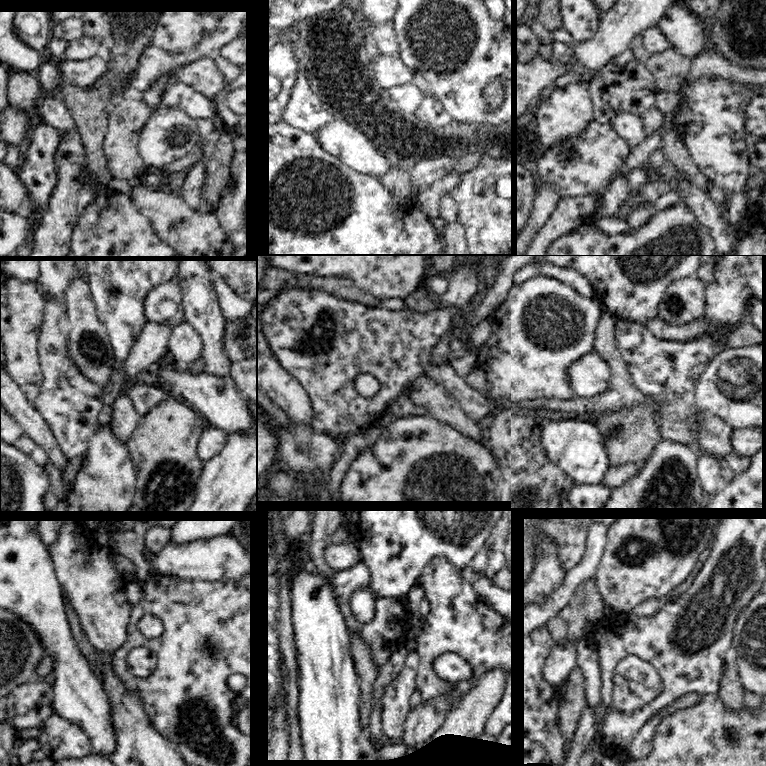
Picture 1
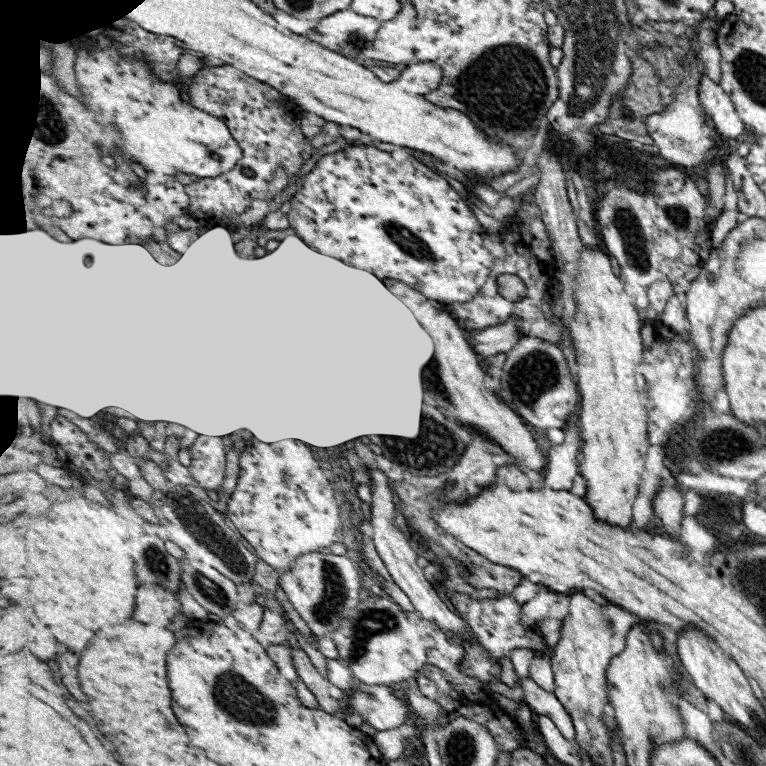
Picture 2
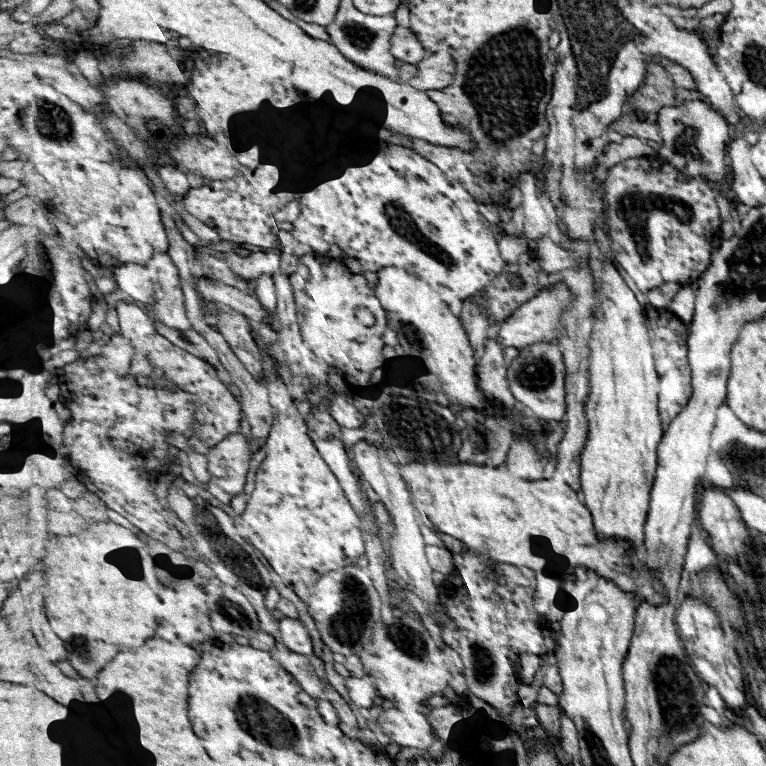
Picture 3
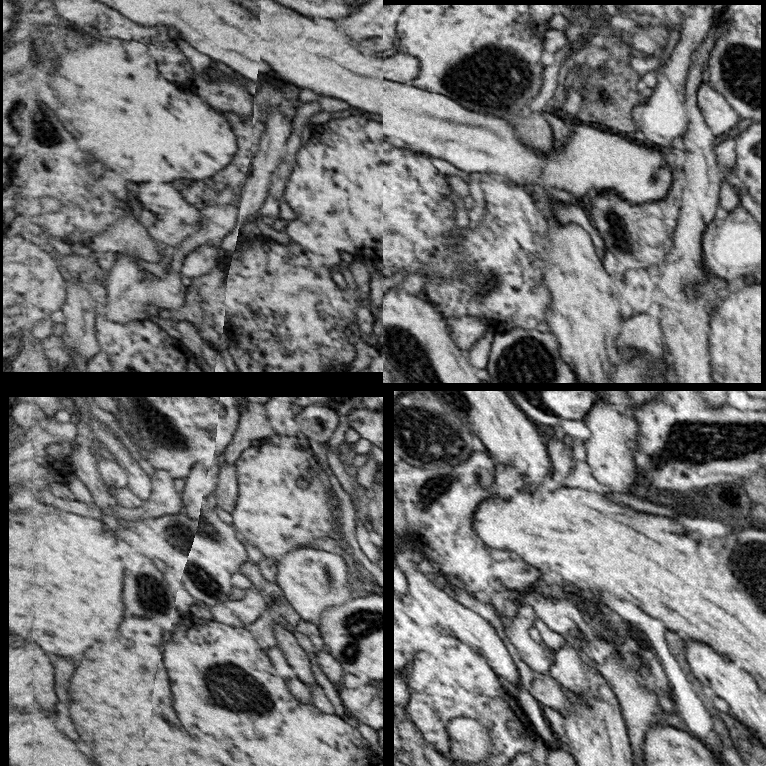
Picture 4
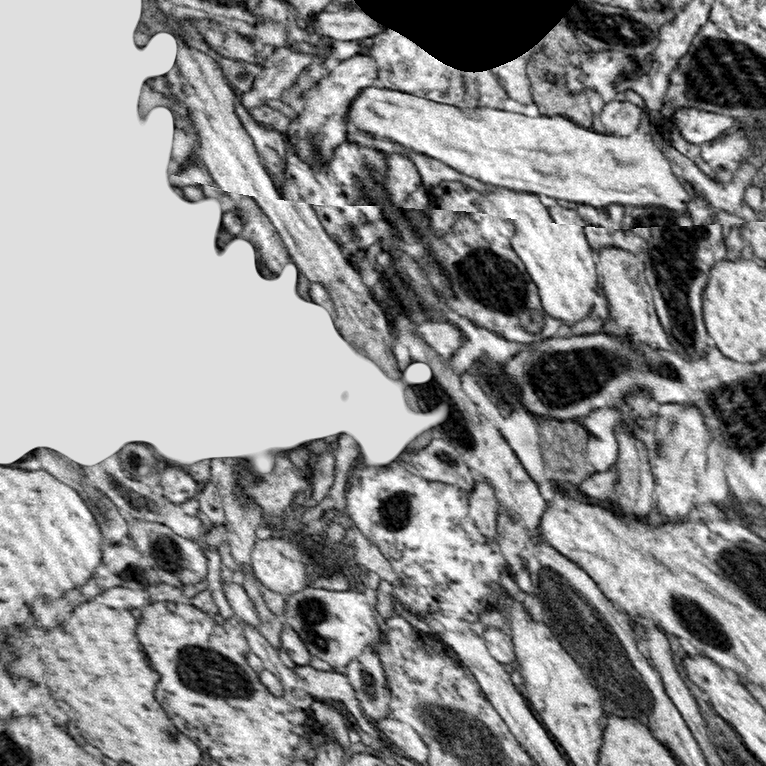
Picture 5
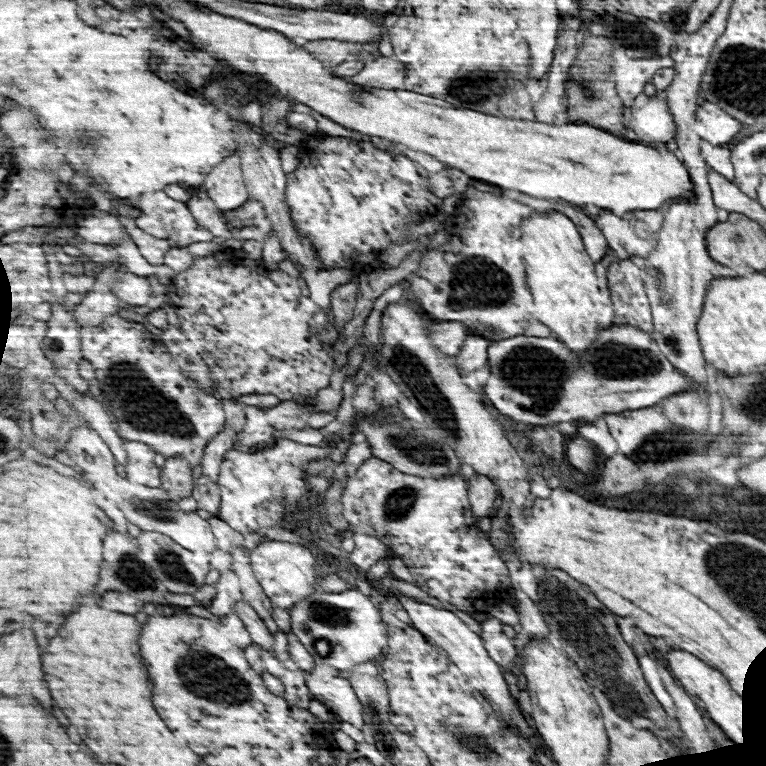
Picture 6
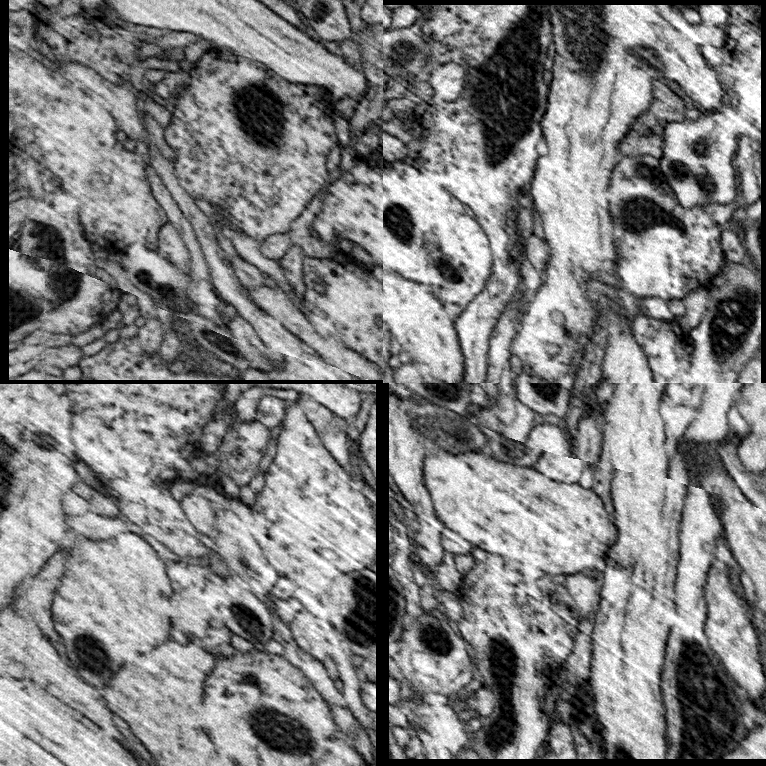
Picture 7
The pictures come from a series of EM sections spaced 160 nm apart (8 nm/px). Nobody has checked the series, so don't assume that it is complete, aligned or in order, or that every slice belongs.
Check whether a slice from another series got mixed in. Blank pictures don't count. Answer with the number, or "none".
1

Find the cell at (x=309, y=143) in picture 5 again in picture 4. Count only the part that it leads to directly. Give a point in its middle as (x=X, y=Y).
(x=401, y=68)

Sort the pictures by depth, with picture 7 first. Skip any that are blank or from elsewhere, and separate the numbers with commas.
7, 3, 2, 4, 6, 5

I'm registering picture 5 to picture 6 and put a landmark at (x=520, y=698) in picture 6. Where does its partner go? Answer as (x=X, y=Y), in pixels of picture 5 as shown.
(x=534, y=699)

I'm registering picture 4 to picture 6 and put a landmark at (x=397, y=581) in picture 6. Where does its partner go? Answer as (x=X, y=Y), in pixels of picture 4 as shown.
(x=409, y=576)

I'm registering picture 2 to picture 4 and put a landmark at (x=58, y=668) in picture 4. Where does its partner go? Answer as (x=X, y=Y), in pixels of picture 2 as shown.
(x=52, y=643)

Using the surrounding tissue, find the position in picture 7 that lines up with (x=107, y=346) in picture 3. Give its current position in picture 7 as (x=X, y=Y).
(x=120, y=336)

